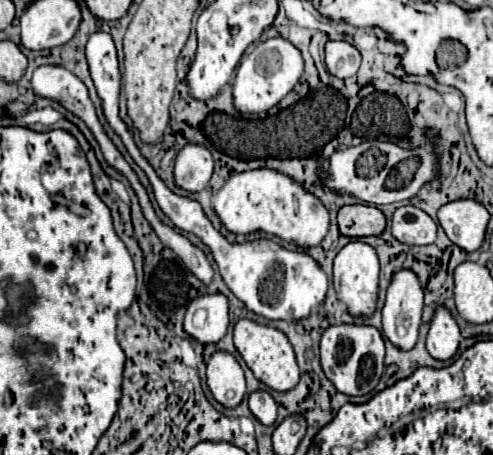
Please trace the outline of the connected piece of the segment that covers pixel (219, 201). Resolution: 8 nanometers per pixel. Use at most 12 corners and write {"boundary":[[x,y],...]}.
{"boundary":[[269,167],[231,175],[213,209],[233,233],[303,247],[329,229],[327,207]]}

